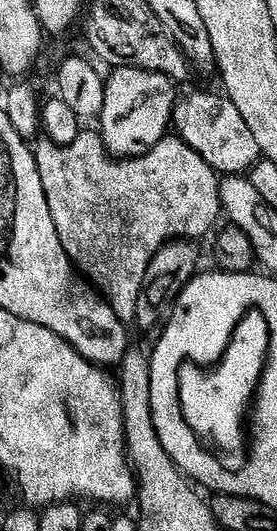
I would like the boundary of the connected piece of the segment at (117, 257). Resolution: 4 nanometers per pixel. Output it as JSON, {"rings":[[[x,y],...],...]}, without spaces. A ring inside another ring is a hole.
{"rings":[[[84,128],[65,146],[59,146],[47,136],[37,137],[34,153],[42,192],[46,192],[46,204],[50,208],[50,220],[54,220],[54,228],[58,232],[58,240],[62,240],[66,256],[108,301],[118,320],[125,324],[131,323],[135,316],[139,286],[152,254],[171,235],[198,239],[200,233],[208,229],[211,231],[217,225],[216,217],[221,217],[217,171],[181,138],[162,137],[145,154],[113,156],[105,151],[104,142],[95,129]]]}

